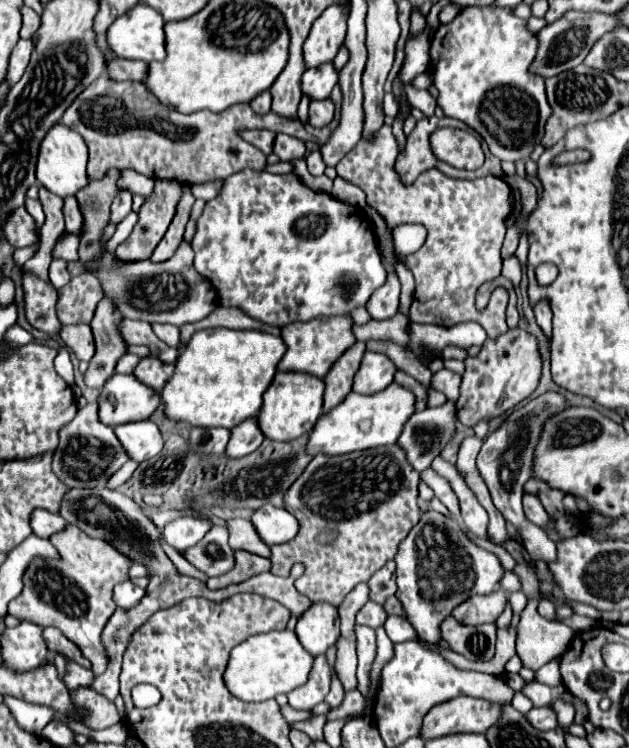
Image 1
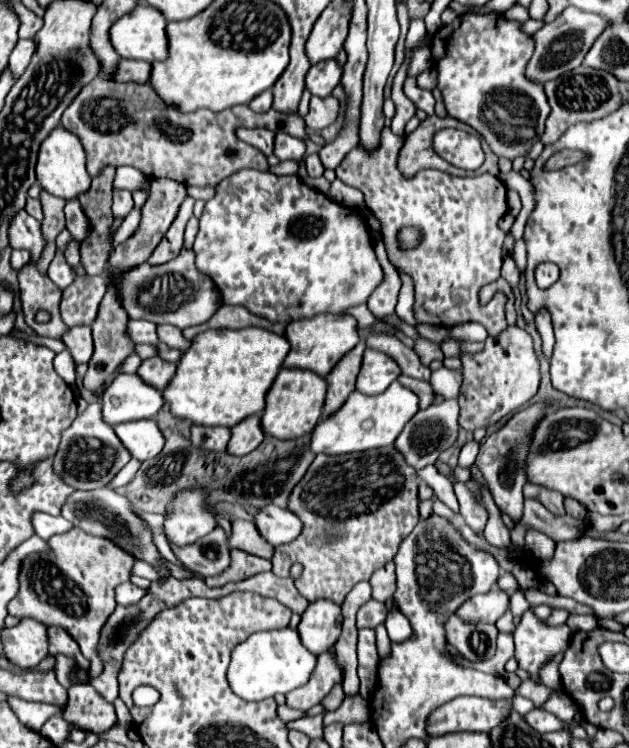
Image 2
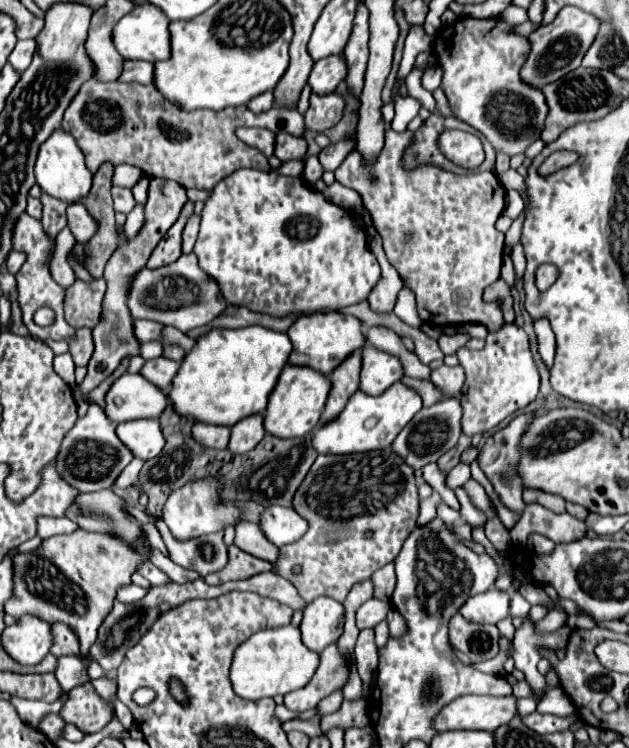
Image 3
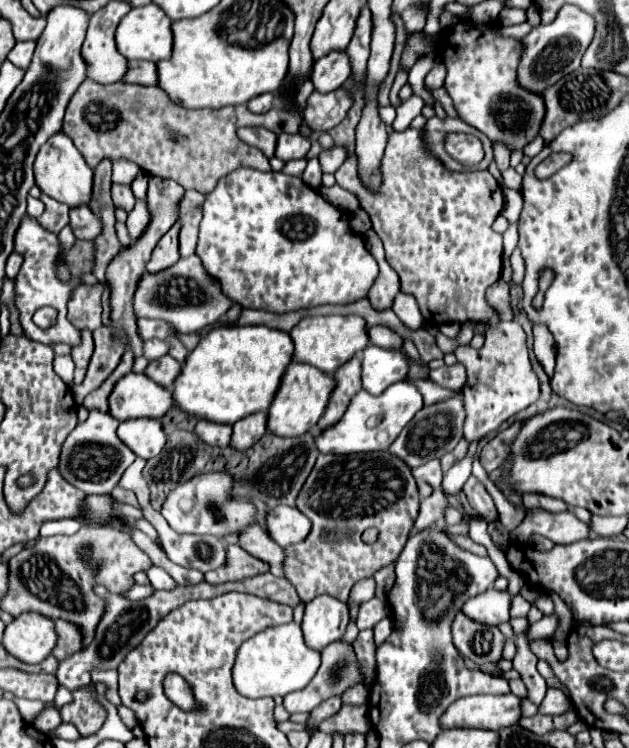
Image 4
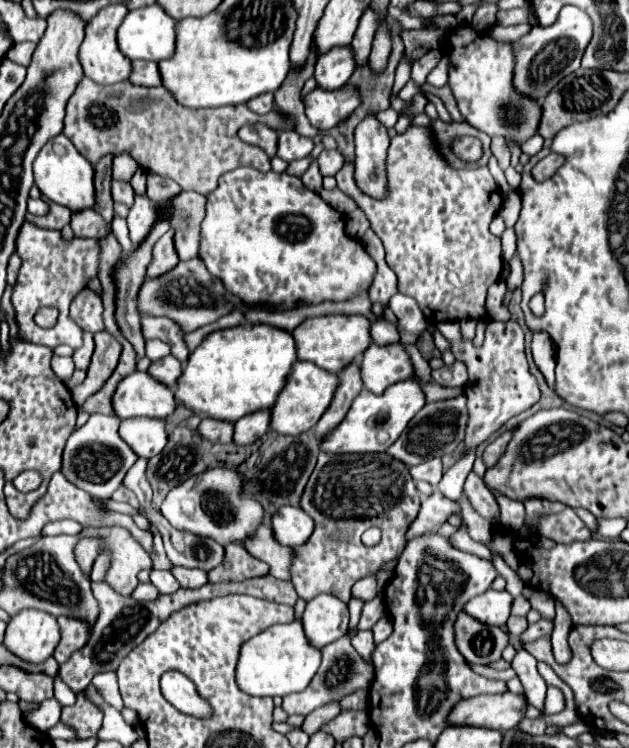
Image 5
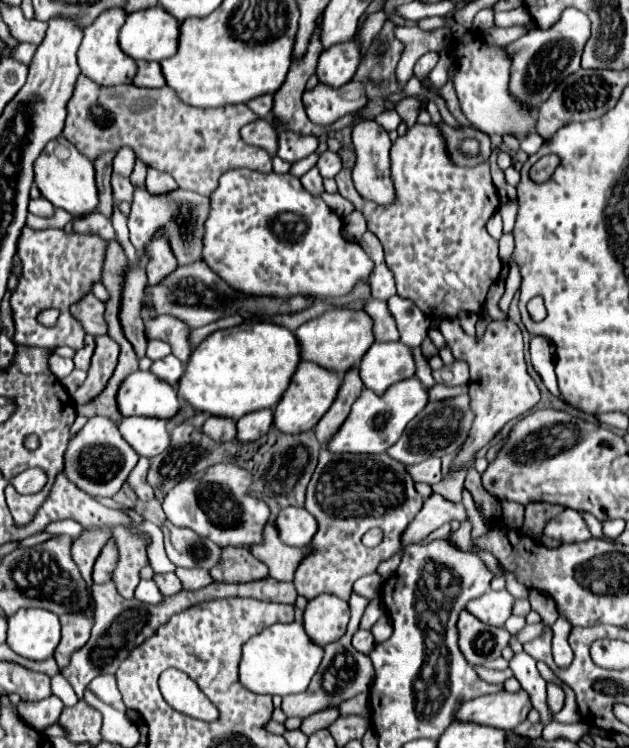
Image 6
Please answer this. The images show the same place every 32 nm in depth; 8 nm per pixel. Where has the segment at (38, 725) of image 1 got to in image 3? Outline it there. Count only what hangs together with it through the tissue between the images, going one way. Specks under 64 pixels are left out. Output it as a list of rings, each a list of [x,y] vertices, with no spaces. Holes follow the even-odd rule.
[[[63,691],[61,697],[50,704],[36,702],[36,700],[22,700],[22,698],[12,698],[12,704],[16,706],[22,722],[26,722],[26,724],[30,724],[30,726],[36,728],[38,718],[40,718],[44,712],[58,712],[67,701],[67,698],[67,691]]]

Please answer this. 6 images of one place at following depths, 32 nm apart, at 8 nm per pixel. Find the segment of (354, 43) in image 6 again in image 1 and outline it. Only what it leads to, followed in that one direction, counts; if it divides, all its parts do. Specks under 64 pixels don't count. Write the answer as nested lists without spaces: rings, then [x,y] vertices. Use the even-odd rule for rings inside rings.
[[[332,62],[320,64],[316,68],[308,68],[304,72],[302,80],[302,92],[308,94],[310,98],[324,100],[330,96],[332,88],[338,84],[338,70],[334,68]]]

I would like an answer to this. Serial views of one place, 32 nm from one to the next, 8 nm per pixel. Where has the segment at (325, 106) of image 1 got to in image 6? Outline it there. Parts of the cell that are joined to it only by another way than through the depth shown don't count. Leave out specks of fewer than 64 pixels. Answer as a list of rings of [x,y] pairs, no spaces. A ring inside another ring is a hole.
[[[318,82],[312,90],[304,92],[302,102],[308,118],[314,124],[328,126],[344,114],[364,108],[368,104],[368,96],[360,82],[348,82],[340,88]]]

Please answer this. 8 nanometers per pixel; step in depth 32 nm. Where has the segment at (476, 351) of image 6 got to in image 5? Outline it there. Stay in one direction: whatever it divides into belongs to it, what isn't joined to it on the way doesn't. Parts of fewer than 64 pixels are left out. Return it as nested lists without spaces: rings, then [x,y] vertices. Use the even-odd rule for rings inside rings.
[[[456,320],[440,322],[438,330],[450,342],[450,350],[454,358],[464,362],[470,374],[470,380],[466,386],[468,412],[470,412],[470,424],[468,424],[468,432],[464,440],[464,446],[466,446],[464,456],[466,456],[472,448],[478,448],[480,444],[488,442],[488,438],[494,432],[498,432],[510,418],[532,408],[540,400],[540,390],[538,390],[536,378],[528,370],[524,332],[514,320],[488,322],[486,338],[480,346],[474,346],[472,340],[462,338],[462,332]]]

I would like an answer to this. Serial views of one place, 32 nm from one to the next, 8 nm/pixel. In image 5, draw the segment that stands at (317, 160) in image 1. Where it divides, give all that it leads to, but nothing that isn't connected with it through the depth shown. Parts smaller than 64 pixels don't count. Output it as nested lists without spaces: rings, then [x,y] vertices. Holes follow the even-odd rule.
[[[316,162],[306,170],[306,174],[302,176],[302,182],[304,182],[304,186],[308,190],[312,190],[316,194],[322,190],[322,176],[320,176],[320,170],[318,170],[318,164]]]

